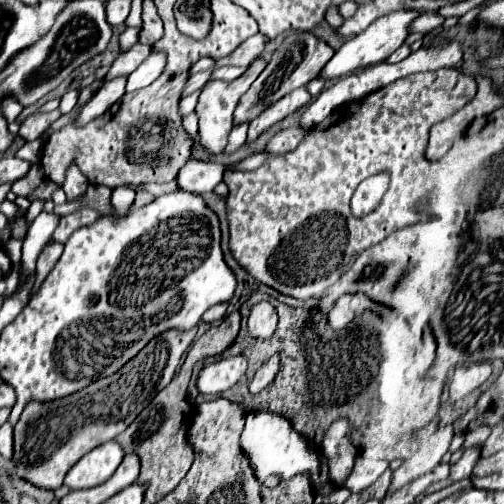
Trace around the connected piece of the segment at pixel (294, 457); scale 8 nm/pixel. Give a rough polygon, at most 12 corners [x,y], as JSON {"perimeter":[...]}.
{"perimeter":[[246,414],[240,446],[256,478],[330,482],[328,458],[286,418]]}

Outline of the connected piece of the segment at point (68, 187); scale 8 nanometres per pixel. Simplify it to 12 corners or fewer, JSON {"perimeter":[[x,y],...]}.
{"perimeter":[[76,166],[62,186],[68,200],[82,196],[88,180]]}

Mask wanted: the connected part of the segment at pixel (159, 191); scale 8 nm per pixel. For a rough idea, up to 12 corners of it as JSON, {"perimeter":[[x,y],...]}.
{"perimeter":[[178,179],[165,184],[126,185],[135,192],[145,189],[155,197],[178,188]]}

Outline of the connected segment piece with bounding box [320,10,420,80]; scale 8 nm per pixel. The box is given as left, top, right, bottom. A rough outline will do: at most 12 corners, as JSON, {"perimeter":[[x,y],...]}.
{"perimeter":[[416,10],[372,22],[328,60],[324,80],[386,60],[404,44]]}

